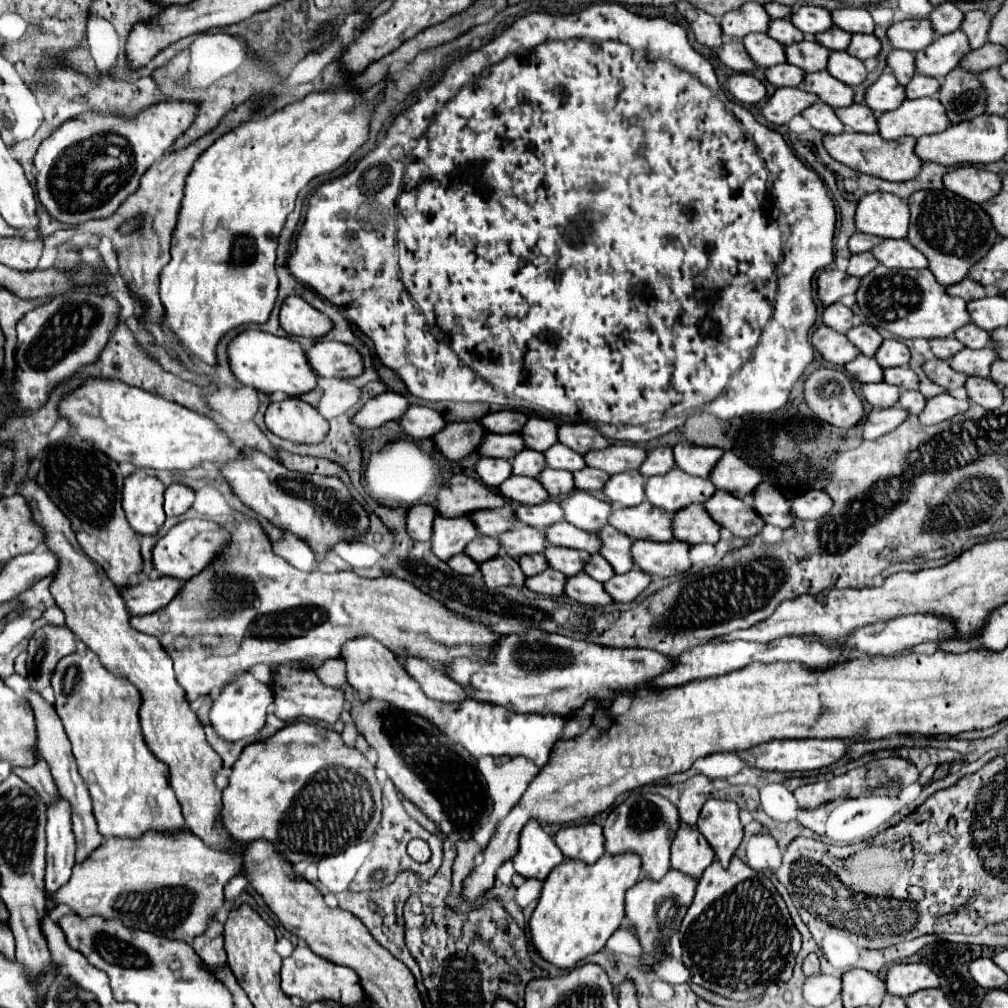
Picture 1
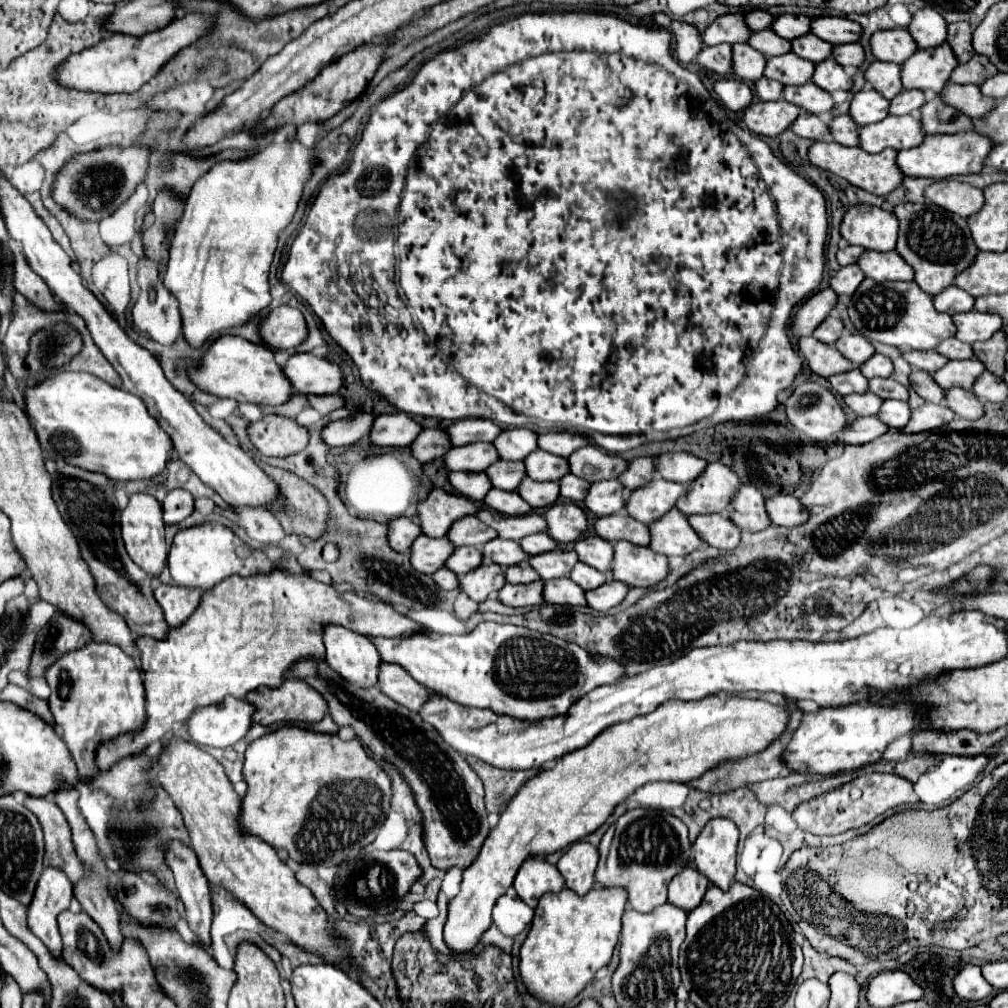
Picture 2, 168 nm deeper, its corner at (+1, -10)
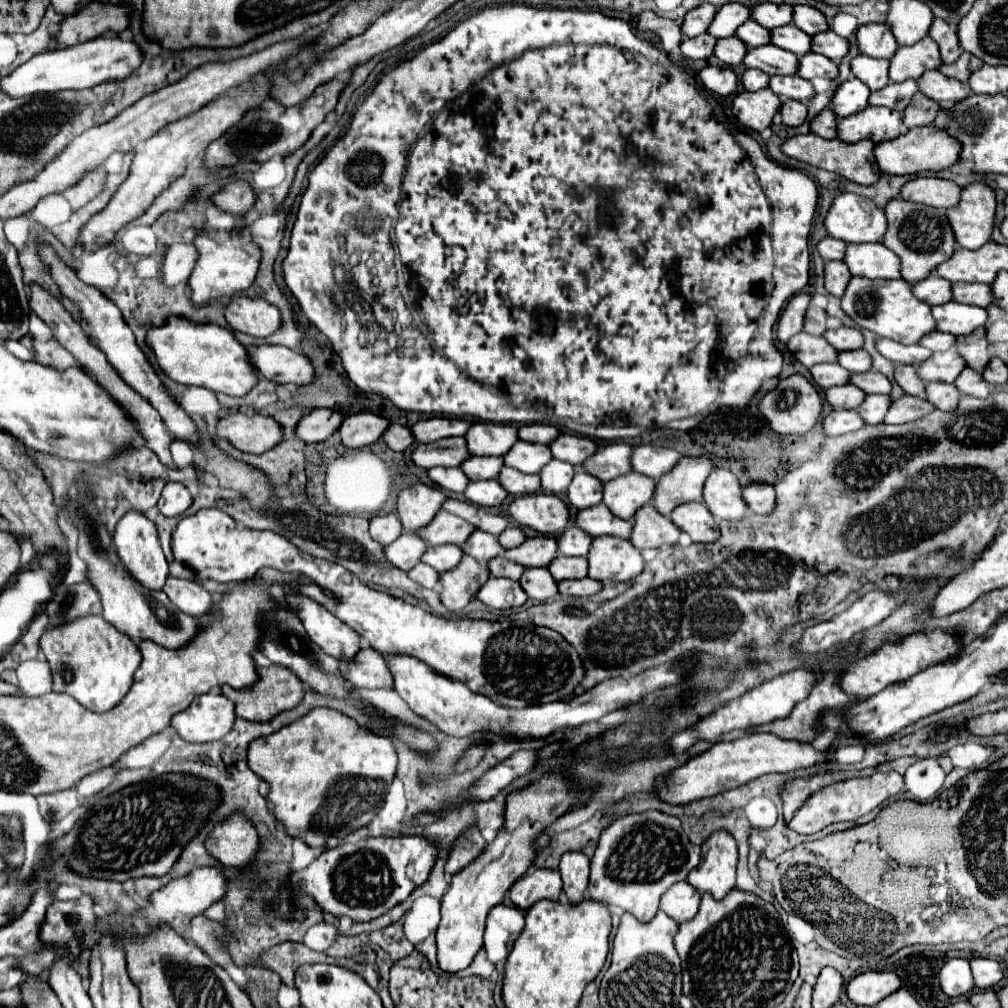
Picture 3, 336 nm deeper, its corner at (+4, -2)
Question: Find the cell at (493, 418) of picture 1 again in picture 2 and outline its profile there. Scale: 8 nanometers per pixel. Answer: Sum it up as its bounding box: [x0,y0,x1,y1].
[444,419,502,447]

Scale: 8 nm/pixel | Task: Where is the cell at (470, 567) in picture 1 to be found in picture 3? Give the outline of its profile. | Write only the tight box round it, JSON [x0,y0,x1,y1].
[409,563,439,589]

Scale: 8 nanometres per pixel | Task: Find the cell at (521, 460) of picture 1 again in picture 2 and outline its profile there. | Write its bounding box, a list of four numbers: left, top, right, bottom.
[486,459,526,491]

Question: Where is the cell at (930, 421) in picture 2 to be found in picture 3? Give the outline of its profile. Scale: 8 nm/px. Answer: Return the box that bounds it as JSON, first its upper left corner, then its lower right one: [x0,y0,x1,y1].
[883,395,935,425]

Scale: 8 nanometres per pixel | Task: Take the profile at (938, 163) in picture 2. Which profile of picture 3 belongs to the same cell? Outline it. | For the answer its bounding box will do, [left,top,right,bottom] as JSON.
[875,125,959,175]

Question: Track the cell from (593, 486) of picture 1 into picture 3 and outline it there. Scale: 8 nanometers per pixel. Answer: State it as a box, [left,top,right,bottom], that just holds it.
[541,459,575,493]

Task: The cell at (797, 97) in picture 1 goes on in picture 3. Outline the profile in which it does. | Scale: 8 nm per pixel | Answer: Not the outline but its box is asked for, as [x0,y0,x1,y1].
[733,89,781,133]

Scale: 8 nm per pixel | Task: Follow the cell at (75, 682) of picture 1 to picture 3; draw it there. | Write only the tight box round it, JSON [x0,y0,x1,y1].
[41,615,141,713]

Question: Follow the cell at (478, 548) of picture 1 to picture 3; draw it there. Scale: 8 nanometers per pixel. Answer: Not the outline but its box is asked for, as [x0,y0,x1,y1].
[421,543,463,573]

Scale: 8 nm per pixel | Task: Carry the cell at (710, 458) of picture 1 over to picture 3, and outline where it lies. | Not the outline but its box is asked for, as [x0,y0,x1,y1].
[633,445,683,479]

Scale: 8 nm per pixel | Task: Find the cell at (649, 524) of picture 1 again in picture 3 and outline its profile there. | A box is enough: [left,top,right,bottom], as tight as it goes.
[577,503,631,539]

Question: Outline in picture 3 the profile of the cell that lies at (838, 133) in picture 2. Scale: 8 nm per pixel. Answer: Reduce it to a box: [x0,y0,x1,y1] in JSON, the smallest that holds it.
[811,109,837,139]

